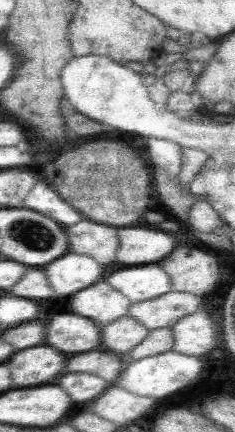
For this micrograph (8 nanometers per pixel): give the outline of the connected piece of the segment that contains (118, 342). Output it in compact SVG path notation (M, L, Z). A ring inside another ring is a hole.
M126 315L109 322L100 330L100 342L110 352L126 354L144 340L148 331L138 321Z

